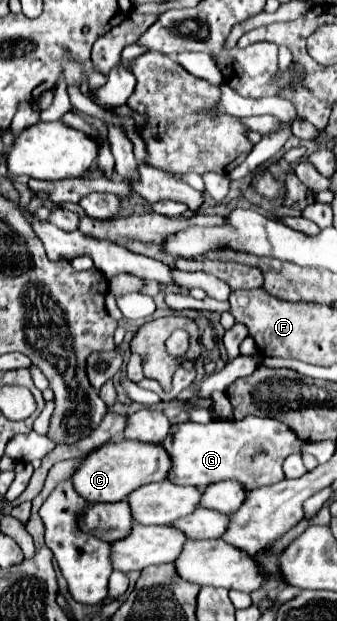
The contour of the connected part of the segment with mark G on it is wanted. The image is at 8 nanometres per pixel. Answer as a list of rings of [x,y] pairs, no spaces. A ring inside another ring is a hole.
[[[245,417],[243,421],[211,421],[205,425],[199,423],[179,423],[173,425],[165,441],[161,443],[169,457],[173,459],[173,467],[169,469],[167,479],[177,485],[193,485],[193,487],[207,487],[209,483],[217,481],[237,481],[245,491],[273,485],[281,481],[283,475],[283,461],[291,453],[299,453],[303,441],[289,431],[277,419],[269,417]]]

